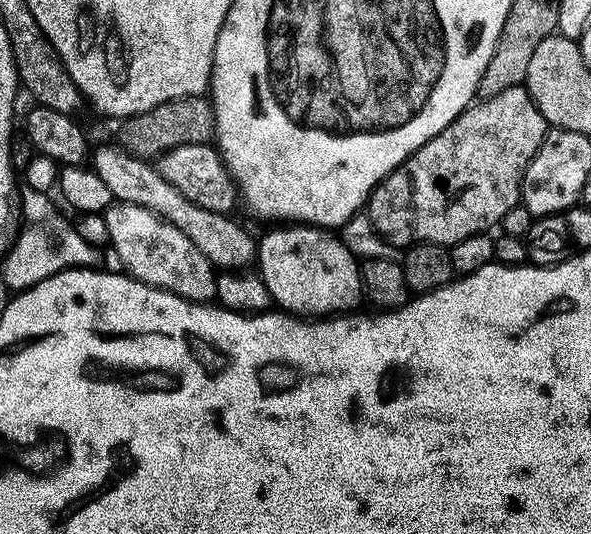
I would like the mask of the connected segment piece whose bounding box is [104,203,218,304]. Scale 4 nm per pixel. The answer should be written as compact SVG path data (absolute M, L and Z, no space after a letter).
M117 203L104 216L106 226L110 226L111 247L116 248L116 256L124 263L123 271L134 280L141 280L152 288L174 294L192 304L212 304L216 300L217 269L174 226L158 218L150 210L133 204Z

